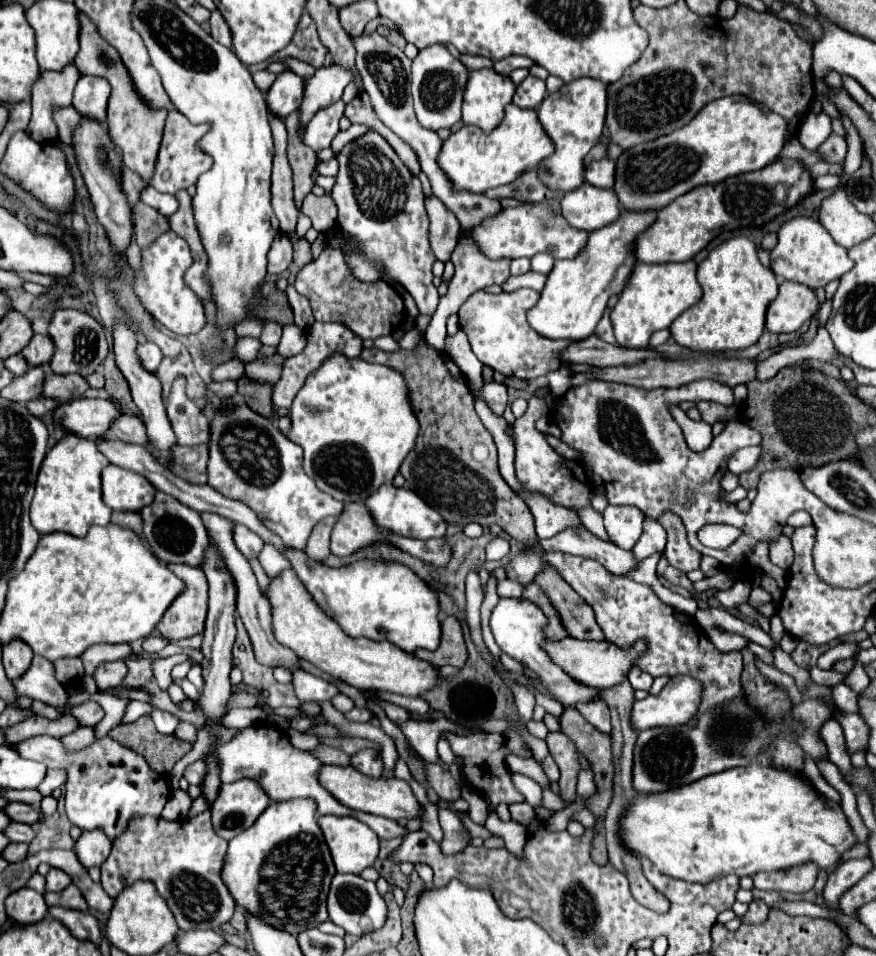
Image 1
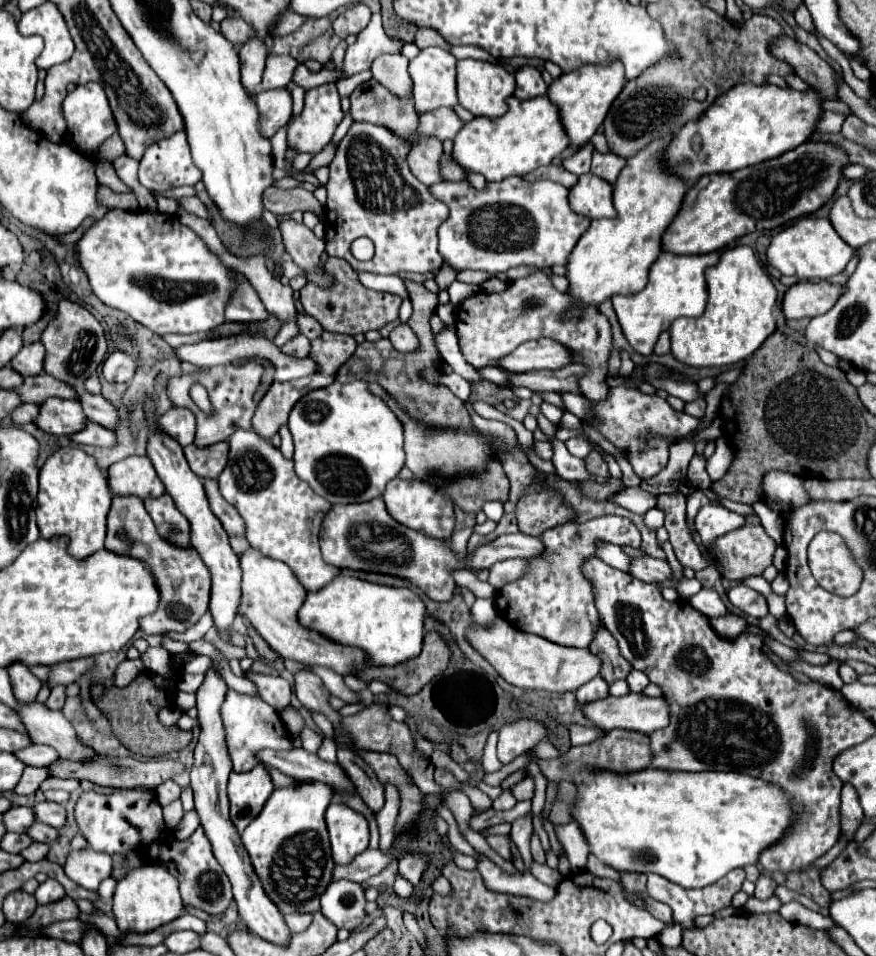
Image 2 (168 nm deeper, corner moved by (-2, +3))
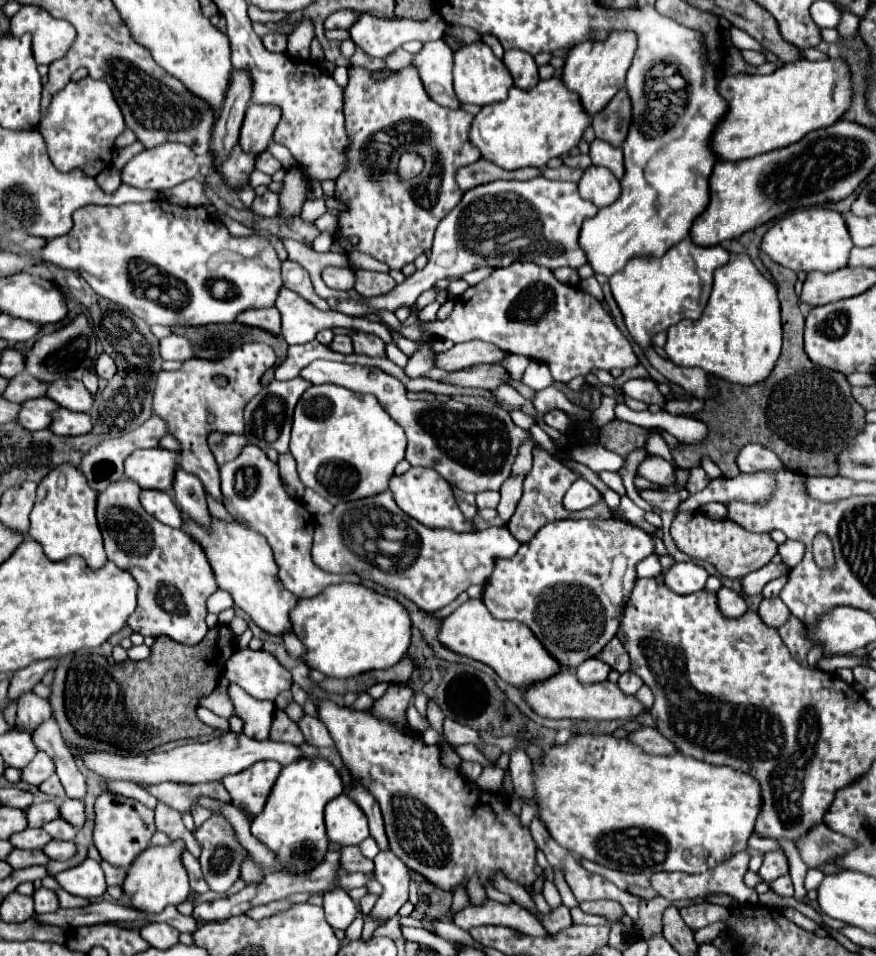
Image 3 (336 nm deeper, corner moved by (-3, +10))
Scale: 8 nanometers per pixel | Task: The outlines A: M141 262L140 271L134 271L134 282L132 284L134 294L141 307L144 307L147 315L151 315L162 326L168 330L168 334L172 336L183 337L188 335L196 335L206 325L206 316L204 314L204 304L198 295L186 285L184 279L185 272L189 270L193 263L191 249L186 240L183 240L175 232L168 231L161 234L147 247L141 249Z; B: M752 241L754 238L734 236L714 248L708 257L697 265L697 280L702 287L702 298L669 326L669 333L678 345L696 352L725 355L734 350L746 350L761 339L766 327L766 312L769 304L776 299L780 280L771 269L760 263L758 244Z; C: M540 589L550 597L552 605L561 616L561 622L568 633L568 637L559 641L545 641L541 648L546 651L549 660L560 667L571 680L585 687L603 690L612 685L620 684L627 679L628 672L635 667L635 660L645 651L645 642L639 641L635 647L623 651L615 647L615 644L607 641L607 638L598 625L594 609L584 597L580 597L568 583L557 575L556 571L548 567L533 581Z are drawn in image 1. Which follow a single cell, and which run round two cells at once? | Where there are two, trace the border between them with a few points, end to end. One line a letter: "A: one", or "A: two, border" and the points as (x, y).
A: one
B: one
C: two, border (568, 635), (578, 639), (606, 641)

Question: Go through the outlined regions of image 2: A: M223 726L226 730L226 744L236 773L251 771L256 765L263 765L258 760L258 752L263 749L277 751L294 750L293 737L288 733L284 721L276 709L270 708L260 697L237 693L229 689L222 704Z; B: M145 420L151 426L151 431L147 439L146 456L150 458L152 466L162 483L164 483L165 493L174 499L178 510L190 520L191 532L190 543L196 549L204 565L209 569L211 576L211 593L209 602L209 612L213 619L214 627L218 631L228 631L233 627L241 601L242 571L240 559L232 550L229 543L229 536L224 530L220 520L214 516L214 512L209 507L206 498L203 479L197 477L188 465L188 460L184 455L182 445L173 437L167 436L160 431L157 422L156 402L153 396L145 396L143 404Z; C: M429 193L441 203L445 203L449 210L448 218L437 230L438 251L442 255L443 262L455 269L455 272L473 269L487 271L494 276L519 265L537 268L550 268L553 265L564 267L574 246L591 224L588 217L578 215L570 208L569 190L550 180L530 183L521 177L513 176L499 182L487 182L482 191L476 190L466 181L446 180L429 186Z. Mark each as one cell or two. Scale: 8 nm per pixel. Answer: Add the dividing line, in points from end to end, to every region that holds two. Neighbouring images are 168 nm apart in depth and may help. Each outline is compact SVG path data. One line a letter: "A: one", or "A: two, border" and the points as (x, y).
A: one
B: one
C: one

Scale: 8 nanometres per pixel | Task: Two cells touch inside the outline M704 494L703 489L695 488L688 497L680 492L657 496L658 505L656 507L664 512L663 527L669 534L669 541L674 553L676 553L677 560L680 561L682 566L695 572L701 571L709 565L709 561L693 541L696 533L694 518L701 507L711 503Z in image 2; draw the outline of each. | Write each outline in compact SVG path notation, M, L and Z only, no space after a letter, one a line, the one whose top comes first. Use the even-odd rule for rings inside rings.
M695 488L691 495L688 495L686 498L686 525L689 527L689 534L691 538L694 538L694 534L696 533L696 529L694 529L694 518L696 517L697 513L699 512L700 508L710 504L709 498L704 495L705 492L703 489Z
M680 492L660 494L657 496L657 509L664 512L665 521L663 527L669 534L669 541L676 553L677 560L682 566L693 571L701 571L708 564L707 558L694 543L689 534L686 518L686 498Z

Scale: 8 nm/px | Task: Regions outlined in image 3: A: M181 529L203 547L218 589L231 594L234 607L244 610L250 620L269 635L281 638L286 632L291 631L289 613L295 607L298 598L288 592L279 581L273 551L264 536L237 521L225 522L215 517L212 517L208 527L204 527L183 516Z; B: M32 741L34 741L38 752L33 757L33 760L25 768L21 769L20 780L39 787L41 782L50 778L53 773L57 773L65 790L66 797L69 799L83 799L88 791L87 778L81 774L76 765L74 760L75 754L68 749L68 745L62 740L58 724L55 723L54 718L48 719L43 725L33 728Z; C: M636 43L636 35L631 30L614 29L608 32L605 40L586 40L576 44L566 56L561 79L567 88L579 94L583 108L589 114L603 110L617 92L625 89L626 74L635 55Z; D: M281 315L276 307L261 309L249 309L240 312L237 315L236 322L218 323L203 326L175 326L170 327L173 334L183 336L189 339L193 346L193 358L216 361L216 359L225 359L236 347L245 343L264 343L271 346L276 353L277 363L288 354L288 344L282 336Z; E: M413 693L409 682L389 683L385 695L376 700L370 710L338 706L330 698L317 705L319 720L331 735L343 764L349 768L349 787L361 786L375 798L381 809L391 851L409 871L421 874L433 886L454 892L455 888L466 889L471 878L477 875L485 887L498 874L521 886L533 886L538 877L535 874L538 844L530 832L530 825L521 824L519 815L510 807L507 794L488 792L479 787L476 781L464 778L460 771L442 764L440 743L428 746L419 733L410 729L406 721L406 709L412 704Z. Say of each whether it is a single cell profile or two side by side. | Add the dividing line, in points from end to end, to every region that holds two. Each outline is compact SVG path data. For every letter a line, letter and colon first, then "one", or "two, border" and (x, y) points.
A: one
B: two, border (38, 751), (42, 750), (49, 756), (56, 772)
C: one
D: two, border (236, 321), (248, 326), (258, 327), (282, 339)
E: two, border (368, 710), (379, 717), (392, 721), (401, 729), (410, 730)

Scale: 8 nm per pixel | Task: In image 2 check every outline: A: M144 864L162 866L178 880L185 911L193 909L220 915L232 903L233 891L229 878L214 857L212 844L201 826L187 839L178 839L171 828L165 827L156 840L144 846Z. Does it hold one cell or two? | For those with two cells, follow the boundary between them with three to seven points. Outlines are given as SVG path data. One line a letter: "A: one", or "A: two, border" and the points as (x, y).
A: one

